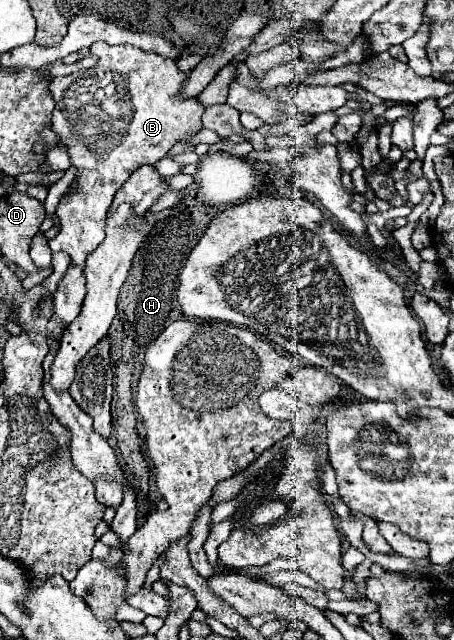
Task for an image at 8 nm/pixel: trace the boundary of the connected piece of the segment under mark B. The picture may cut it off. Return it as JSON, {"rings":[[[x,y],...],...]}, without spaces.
{"rings":[[[94,43],[90,53],[98,59],[96,65],[100,69],[108,69],[110,73],[120,73],[128,81],[128,105],[132,105],[132,121],[128,121],[128,133],[124,133],[124,141],[116,145],[116,149],[104,149],[104,153],[92,153],[64,121],[64,113],[54,109],[52,113],[52,129],[60,139],[60,145],[66,147],[68,157],[76,169],[74,177],[74,191],[66,191],[56,207],[56,215],[62,223],[60,233],[50,239],[50,249],[54,253],[64,251],[70,255],[70,269],[58,281],[58,289],[54,293],[54,317],[48,323],[48,331],[52,335],[60,335],[60,323],[72,323],[76,313],[80,313],[80,301],[84,301],[84,261],[88,253],[92,253],[104,241],[104,221],[106,211],[116,195],[116,191],[126,183],[126,179],[140,167],[140,165],[154,165],[160,161],[170,147],[184,137],[184,133],[198,133],[202,129],[202,113],[204,107],[196,99],[180,101],[176,95],[180,93],[182,81],[188,77],[186,73],[178,71],[172,59],[160,57],[156,53],[142,51],[132,45],[108,45],[108,43]]]}

